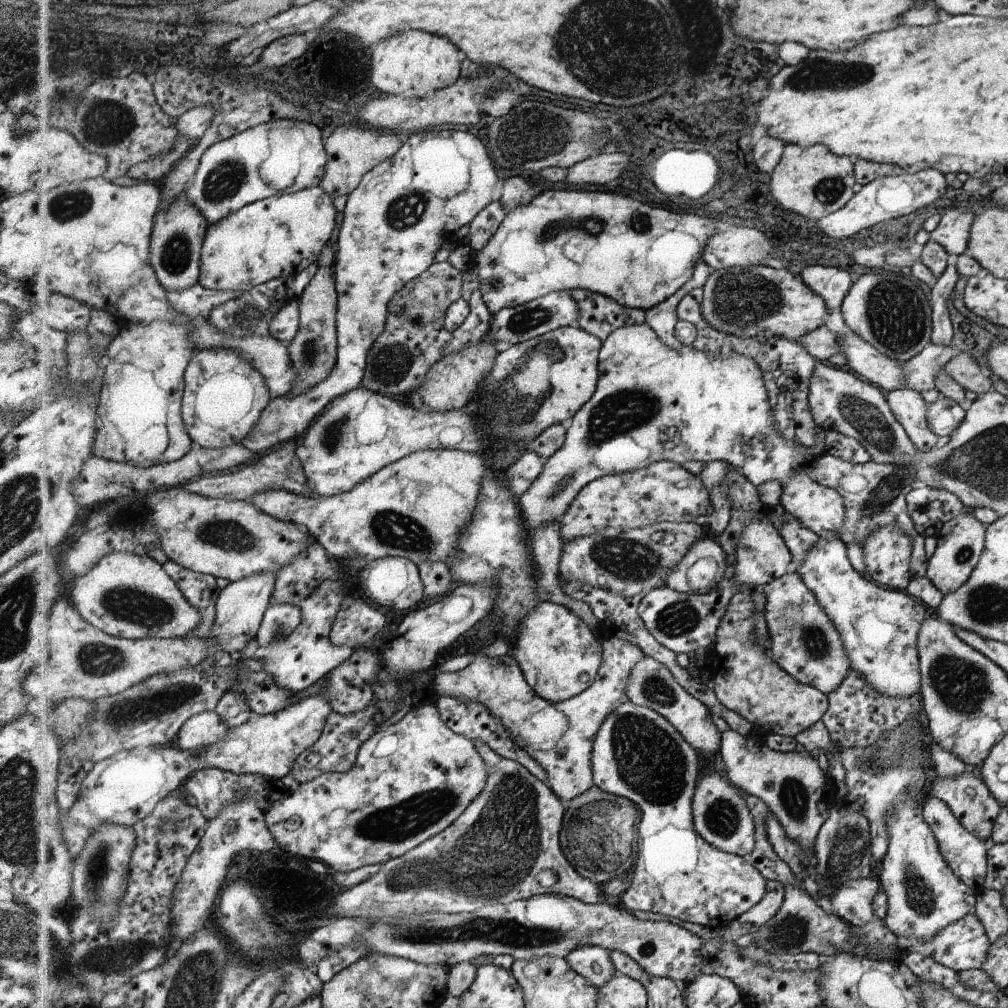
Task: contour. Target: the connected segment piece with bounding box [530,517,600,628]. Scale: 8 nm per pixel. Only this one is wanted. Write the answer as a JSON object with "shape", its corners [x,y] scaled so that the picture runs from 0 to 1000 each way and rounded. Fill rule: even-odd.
{"shape":[[[558,513],[555,514],[555,516],[550,515],[544,521],[539,521],[538,523],[531,525],[527,532],[526,545],[529,552],[529,558],[531,558],[532,572],[534,573],[534,591],[537,596],[546,596],[555,600],[563,601],[583,620],[586,620],[586,623],[590,623],[590,621],[595,617],[590,612],[585,600],[571,594],[566,594],[563,589],[561,589],[559,583],[557,583],[557,575],[555,575],[555,569],[557,570],[556,557],[561,540],[560,533],[556,528],[557,516]]]}

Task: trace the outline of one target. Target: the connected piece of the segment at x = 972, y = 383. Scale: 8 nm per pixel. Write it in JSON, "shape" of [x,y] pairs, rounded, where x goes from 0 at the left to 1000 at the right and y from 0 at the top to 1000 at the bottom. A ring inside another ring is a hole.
{"shape":[[[949,349],[935,367],[955,388],[964,388],[971,393],[983,387],[979,372],[973,371],[973,365],[957,349]]]}

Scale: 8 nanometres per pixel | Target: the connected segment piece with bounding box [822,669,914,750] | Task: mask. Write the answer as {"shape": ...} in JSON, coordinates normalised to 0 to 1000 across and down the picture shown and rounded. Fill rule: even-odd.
{"shape":[[[845,664],[835,681],[822,692],[823,703],[816,710],[815,716],[820,720],[825,736],[834,744],[868,739],[879,725],[888,723],[900,713],[902,703],[907,699],[907,692],[876,691]]]}

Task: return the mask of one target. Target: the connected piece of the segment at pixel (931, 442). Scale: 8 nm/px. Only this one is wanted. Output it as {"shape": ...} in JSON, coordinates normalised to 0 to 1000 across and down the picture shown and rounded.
{"shape":[[[895,385],[878,391],[879,401],[886,416],[896,425],[899,435],[910,447],[920,447],[935,438],[920,422],[922,402],[909,388]]]}

